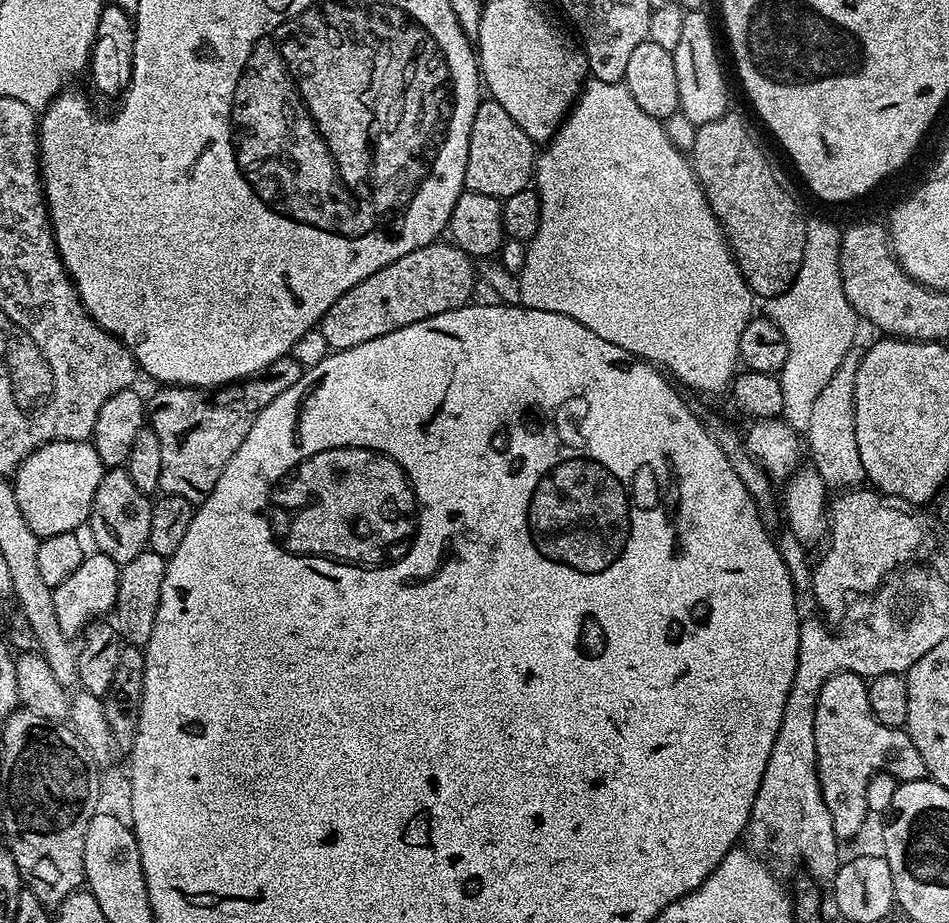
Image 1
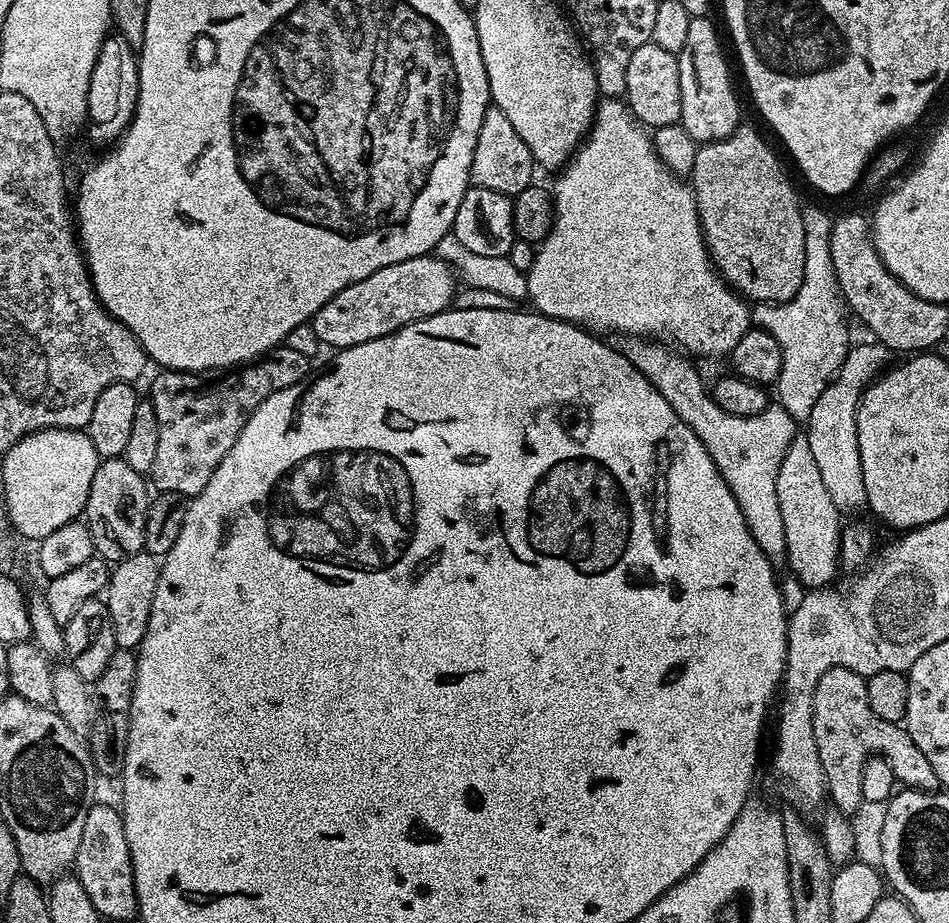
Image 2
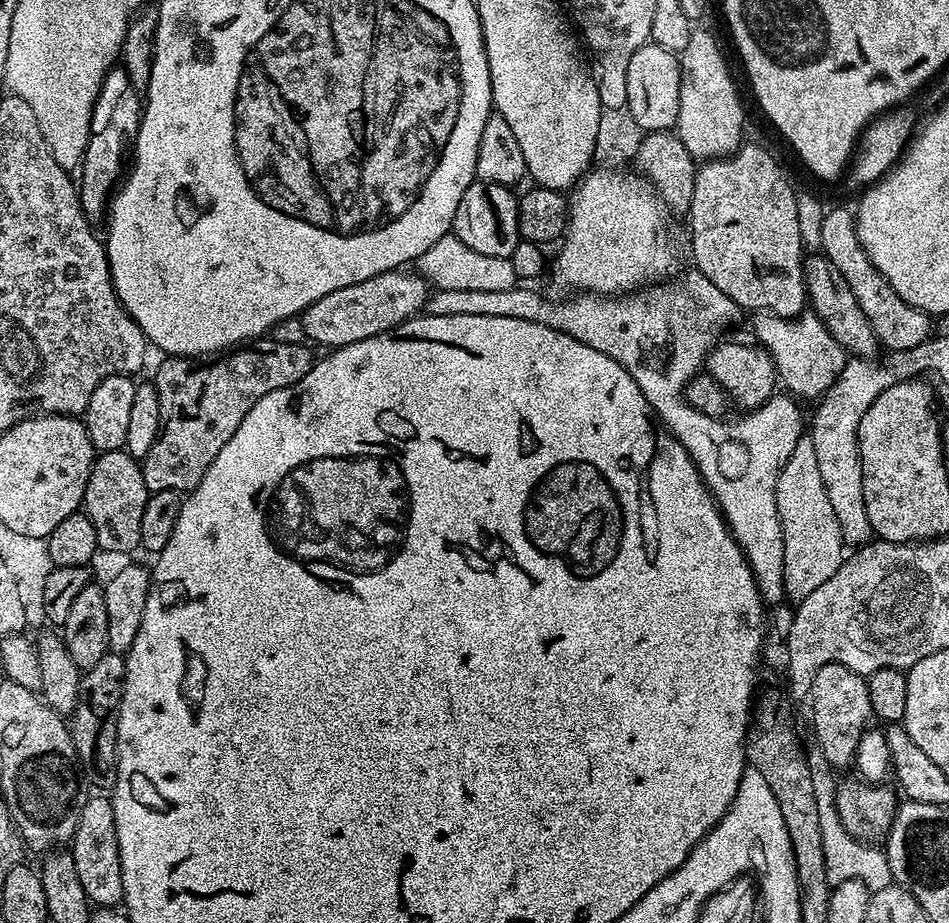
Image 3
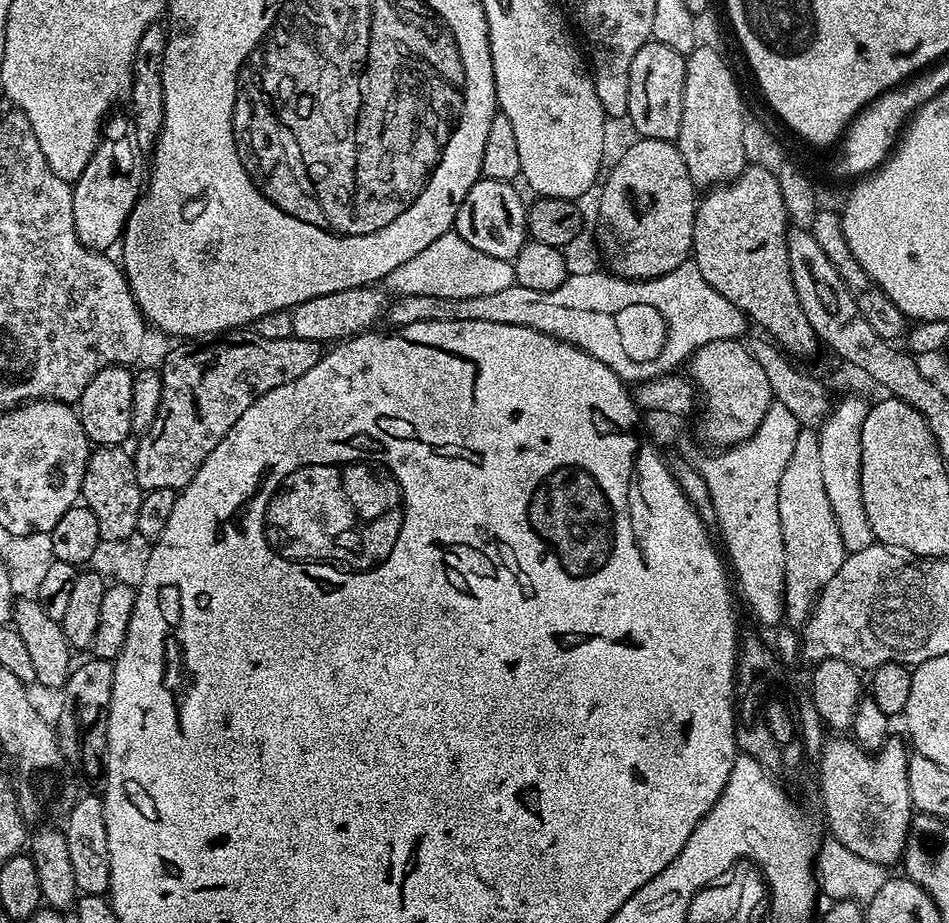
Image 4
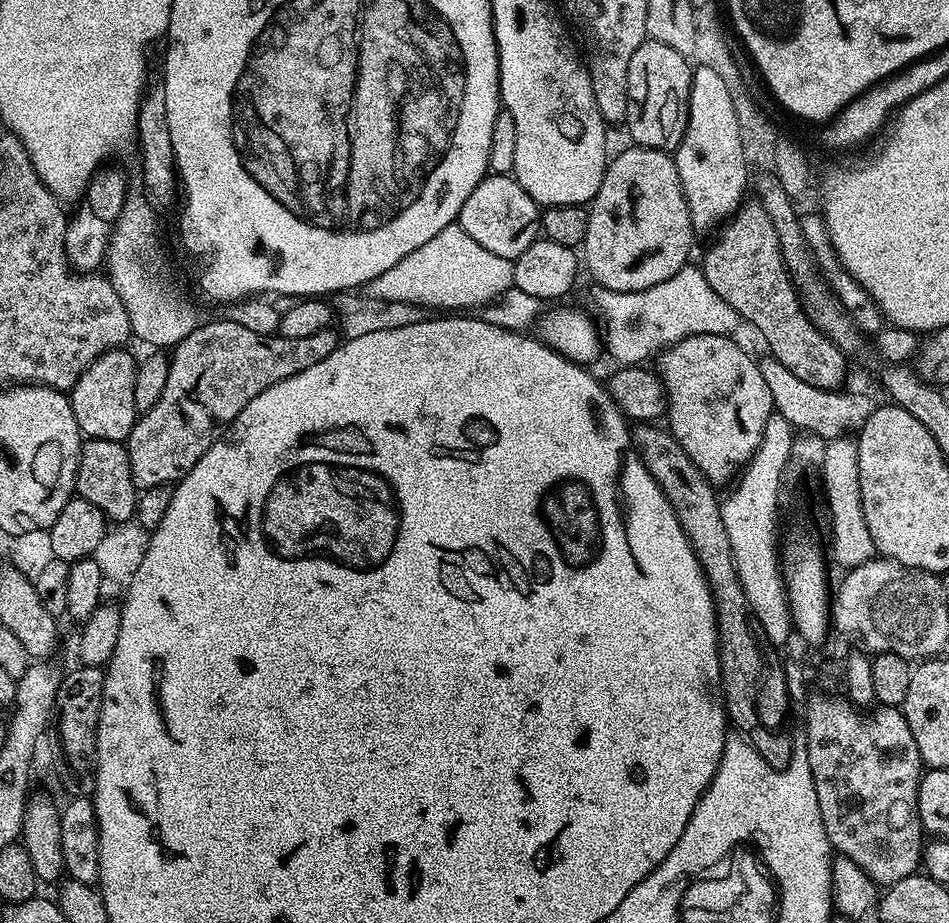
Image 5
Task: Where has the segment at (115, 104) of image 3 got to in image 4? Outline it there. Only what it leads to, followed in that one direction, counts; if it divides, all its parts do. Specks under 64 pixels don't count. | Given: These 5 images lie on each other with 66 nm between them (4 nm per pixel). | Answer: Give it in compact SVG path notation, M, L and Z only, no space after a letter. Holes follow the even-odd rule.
M113 115L105 123L102 135L94 154L90 154L90 162L86 162L86 168L72 184L72 201L74 202L74 230L78 234L78 242L82 242L92 252L109 251L112 243L119 241L124 234L124 224L132 213L133 207L142 195L142 181L146 176L146 160L138 146L136 131L132 125L131 115Z

